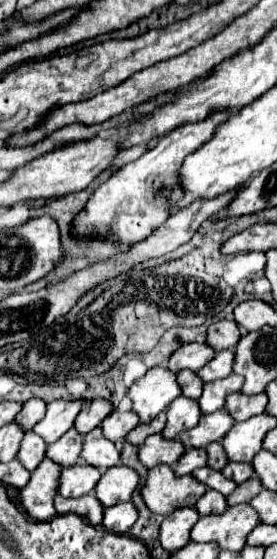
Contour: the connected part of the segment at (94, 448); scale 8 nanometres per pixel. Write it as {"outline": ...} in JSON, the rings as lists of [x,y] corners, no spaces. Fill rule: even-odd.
{"outline":[[[96,427],[94,431],[90,431],[86,435],[84,449],[82,449],[80,457],[88,465],[94,465],[102,471],[108,467],[120,465],[120,449],[116,443],[110,443],[110,439],[106,439],[102,435],[102,427]]]}

